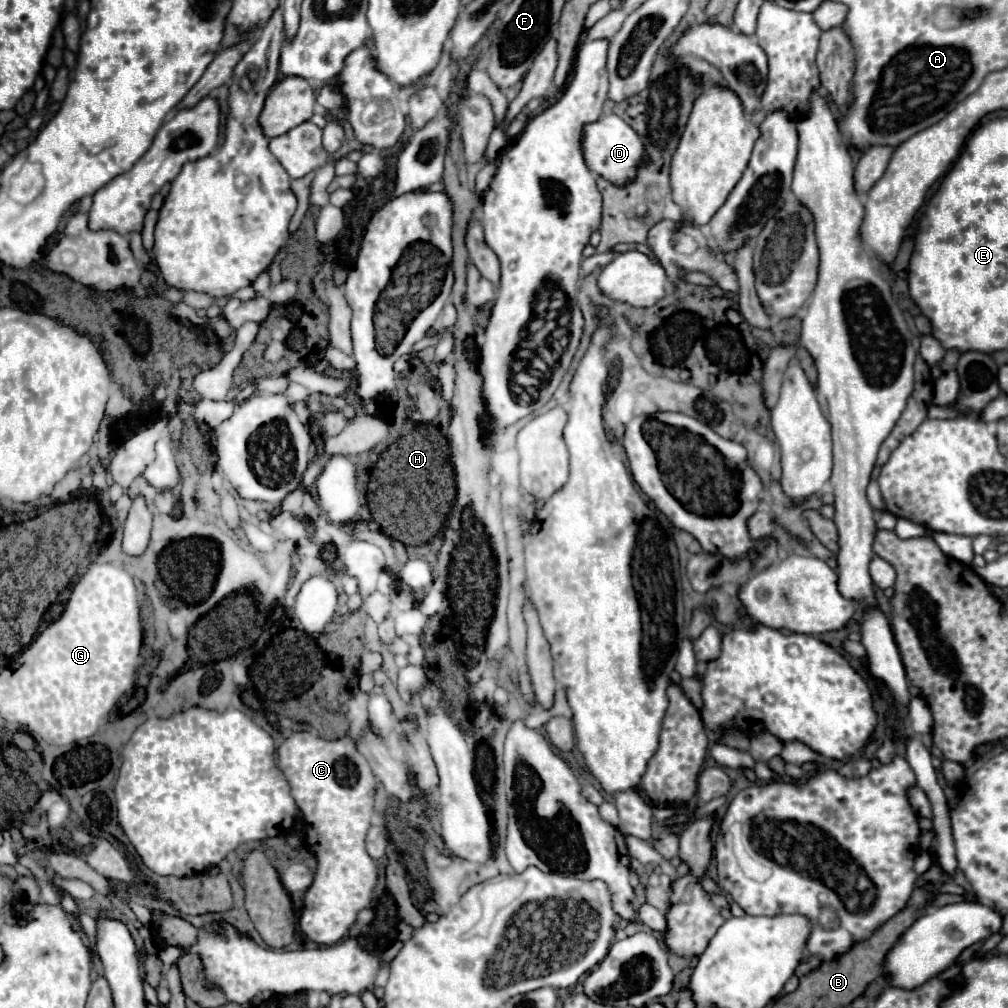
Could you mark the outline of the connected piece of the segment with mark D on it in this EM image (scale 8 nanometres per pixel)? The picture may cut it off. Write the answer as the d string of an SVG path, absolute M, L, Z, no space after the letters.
M608 114L598 118L596 122L588 122L584 126L584 134L582 134L582 154L586 160L586 166L604 176L606 180L614 182L614 184L626 184L628 180L634 178L636 168L646 160L646 152L642 146L642 140L638 138L638 134L616 114Z

